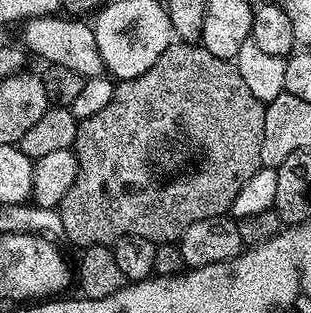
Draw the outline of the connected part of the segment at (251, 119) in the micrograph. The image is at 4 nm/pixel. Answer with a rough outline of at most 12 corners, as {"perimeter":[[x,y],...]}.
{"perimeter":[[175,41],[79,122],[85,249],[177,243],[262,166],[266,104]]}

